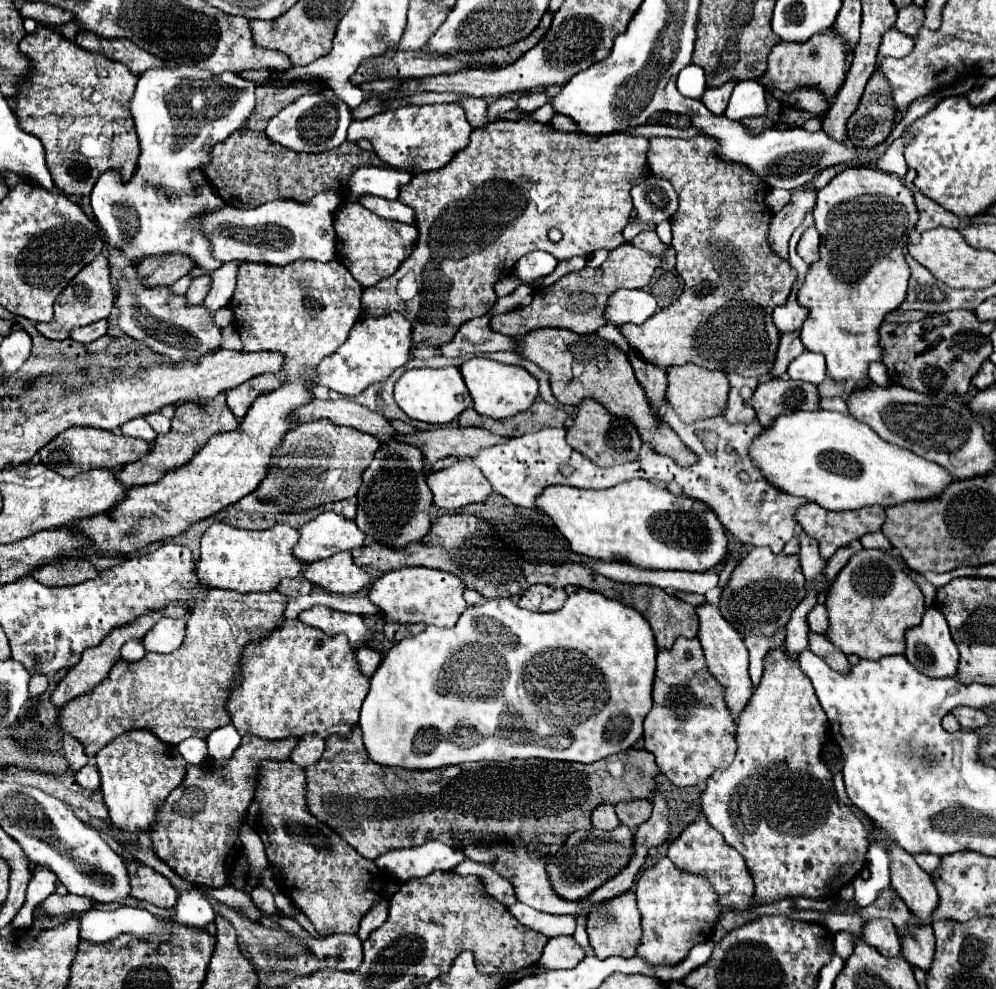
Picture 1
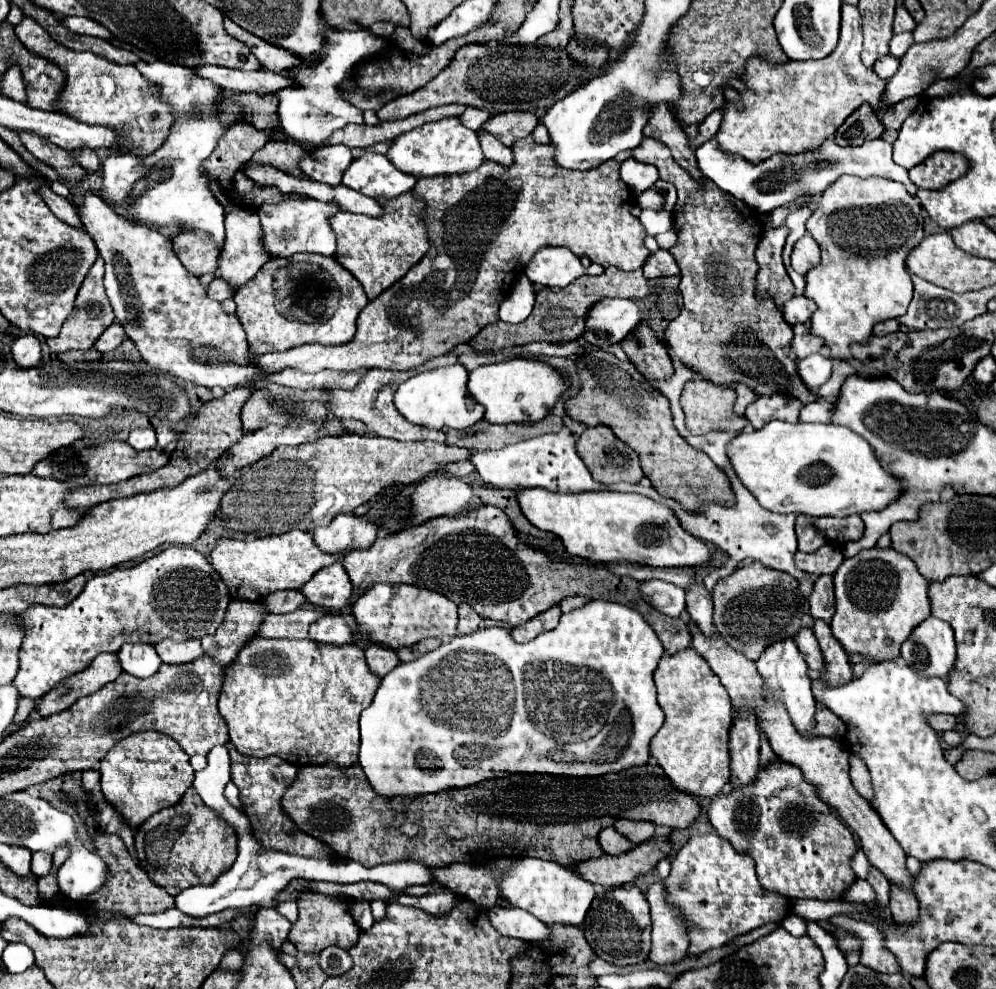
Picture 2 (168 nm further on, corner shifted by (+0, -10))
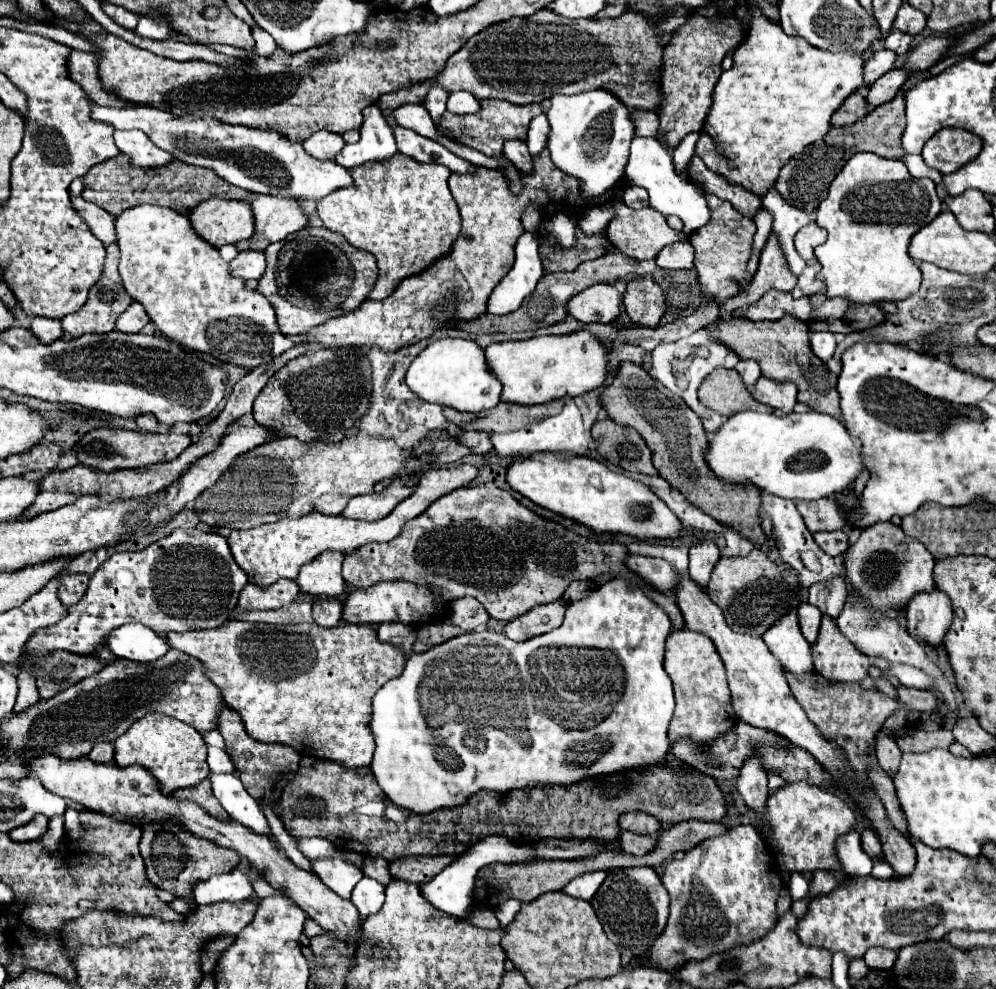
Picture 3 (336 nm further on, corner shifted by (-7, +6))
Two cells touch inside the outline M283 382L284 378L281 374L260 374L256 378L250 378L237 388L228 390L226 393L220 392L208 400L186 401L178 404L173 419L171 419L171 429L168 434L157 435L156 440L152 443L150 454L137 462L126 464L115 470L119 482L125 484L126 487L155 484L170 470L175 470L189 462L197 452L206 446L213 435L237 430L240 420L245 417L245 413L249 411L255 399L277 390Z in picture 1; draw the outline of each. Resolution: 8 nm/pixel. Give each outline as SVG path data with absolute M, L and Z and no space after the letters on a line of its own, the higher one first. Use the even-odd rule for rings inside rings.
M260 374L256 378L250 378L249 381L226 392L227 406L240 421L256 398L277 390L283 382L284 378L281 374Z
M223 392L208 400L186 401L178 404L173 419L171 419L171 429L168 434L157 435L156 440L152 443L150 454L137 462L116 469L116 476L119 482L125 484L126 487L155 484L170 470L175 470L189 462L197 452L206 446L213 435L237 430L239 424L239 419L229 410L226 393Z

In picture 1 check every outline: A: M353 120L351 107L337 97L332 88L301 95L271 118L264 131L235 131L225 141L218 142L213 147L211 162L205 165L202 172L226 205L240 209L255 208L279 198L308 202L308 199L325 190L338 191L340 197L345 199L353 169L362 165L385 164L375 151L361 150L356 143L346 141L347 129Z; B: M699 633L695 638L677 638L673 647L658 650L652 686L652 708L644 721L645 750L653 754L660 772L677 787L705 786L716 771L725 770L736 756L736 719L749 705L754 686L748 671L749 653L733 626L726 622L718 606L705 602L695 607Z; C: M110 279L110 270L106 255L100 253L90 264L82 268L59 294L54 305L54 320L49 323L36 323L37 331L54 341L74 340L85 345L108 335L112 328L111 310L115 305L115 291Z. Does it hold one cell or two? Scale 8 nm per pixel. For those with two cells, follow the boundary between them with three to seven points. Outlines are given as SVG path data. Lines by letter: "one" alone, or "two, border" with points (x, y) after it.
A: two, border (264, 131), (272, 141), (300, 151), (323, 151), (338, 146), (345, 141)
B: two, border (696, 637), (700, 642), (708, 672), (721, 686), (724, 703), (735, 719)
C: two, border (109, 320), (107, 318), (99, 319), (77, 327), (70, 334), (71, 338)

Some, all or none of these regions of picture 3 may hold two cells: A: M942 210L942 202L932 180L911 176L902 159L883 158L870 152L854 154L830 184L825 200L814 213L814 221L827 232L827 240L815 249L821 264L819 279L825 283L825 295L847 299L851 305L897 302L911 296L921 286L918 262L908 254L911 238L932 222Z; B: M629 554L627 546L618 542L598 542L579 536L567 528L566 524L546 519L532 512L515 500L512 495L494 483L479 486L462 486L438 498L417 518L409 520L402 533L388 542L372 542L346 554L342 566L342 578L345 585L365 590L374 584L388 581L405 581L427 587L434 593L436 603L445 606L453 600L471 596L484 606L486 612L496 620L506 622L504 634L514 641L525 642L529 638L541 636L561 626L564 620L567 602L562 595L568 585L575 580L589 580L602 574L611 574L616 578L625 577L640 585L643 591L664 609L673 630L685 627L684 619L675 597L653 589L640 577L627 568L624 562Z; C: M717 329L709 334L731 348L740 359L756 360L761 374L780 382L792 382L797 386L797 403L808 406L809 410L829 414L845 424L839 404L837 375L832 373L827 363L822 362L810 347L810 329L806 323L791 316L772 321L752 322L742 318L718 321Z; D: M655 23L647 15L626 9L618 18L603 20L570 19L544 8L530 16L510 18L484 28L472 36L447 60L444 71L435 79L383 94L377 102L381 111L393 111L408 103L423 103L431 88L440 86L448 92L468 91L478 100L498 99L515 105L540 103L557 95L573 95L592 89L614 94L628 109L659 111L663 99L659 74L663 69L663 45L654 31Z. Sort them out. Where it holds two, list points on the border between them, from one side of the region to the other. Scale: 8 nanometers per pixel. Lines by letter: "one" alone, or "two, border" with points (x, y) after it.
A: one
B: two, border (561, 599), (558, 598), (535, 605), (518, 617), (513, 617), (507, 623)
C: one
D: one

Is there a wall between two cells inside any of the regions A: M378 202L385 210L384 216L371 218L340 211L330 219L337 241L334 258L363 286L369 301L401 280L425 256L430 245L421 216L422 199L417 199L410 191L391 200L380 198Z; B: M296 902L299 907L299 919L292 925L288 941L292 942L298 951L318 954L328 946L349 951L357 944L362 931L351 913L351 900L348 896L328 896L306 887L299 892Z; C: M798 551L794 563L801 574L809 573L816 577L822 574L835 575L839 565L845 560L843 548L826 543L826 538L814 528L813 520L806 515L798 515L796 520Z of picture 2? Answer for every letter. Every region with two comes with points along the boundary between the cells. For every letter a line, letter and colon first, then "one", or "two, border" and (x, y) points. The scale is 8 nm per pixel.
A: one
B: one
C: two, border (825, 543), (810, 553), (798, 551)

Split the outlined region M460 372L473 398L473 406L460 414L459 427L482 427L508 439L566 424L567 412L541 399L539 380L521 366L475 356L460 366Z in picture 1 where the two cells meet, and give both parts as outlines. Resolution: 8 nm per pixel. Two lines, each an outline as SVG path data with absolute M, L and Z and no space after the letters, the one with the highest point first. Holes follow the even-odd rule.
M475 356L460 366L460 372L473 398L472 408L482 416L509 418L528 410L540 397L539 380L521 366Z
M538 397L528 410L510 416L495 419L478 414L470 407L458 417L459 427L478 427L507 439L538 432L543 428L562 427L566 424L568 414L558 405L552 405Z

